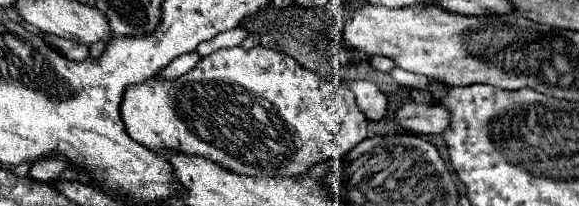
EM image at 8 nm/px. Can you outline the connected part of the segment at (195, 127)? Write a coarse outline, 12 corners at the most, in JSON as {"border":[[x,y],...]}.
{"border":[[219,49],[125,91],[127,133],[237,175],[347,155],[347,87]]}

